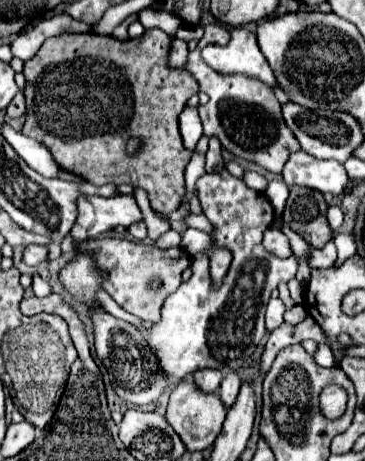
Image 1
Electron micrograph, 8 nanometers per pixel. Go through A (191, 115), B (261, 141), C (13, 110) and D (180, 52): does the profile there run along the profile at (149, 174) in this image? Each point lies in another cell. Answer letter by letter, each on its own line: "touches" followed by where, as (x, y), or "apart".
A: touches (179, 131)
B: touches (192, 77)
C: touches (25, 101)
D: touches (167, 57)

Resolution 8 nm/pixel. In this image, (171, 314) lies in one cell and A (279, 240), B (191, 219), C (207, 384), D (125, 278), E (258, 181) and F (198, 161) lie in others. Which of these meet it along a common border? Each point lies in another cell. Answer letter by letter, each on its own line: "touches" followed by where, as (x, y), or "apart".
A: touches (267, 250)
B: touches (208, 222)
C: touches (208, 368)
D: touches (162, 305)
E: touches (250, 187)
F: touches (198, 178)

